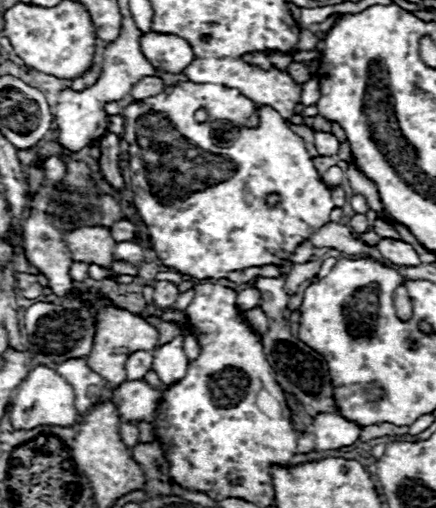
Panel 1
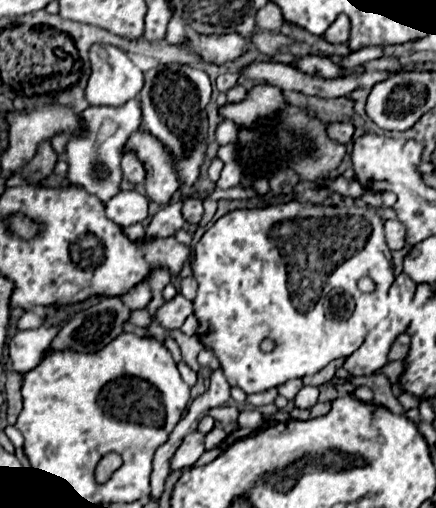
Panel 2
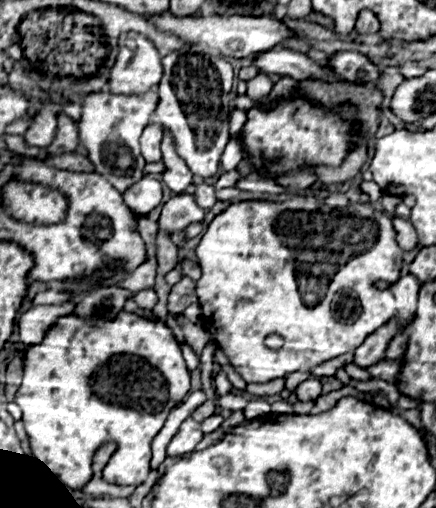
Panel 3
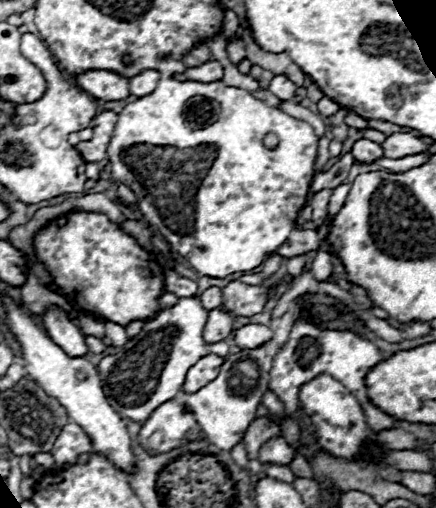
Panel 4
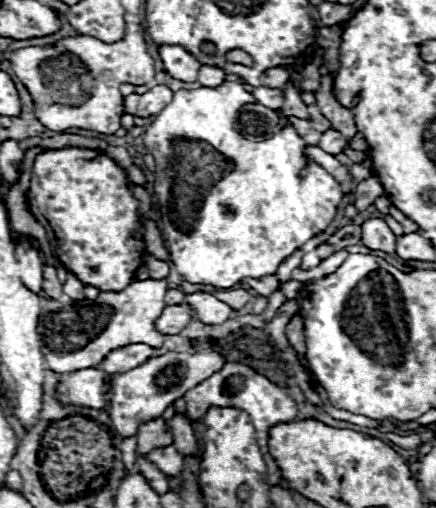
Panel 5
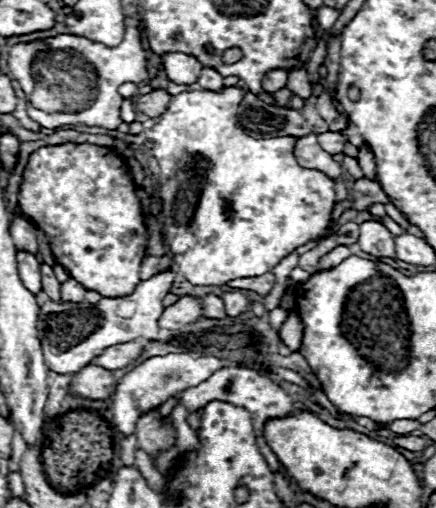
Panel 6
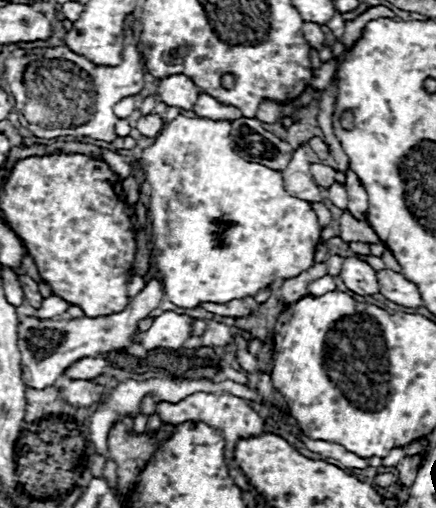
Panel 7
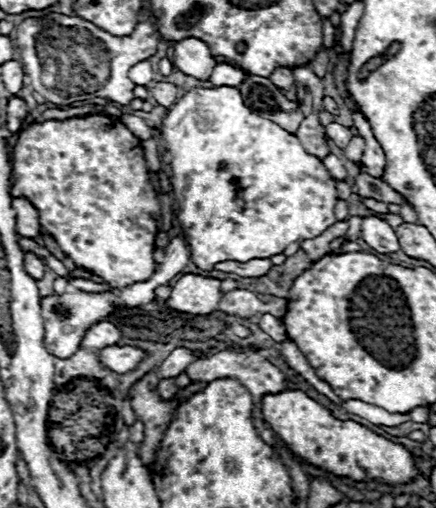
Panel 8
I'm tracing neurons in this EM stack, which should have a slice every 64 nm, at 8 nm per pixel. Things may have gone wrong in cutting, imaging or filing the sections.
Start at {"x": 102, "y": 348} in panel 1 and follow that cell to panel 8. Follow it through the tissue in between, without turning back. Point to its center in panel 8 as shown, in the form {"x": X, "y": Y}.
{"x": 196, "y": 294}

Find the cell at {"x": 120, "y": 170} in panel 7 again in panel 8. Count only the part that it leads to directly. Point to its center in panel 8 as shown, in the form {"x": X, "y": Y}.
{"x": 140, "y": 130}

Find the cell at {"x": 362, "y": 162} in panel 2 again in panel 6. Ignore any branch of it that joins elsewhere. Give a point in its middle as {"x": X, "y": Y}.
{"x": 71, "y": 80}

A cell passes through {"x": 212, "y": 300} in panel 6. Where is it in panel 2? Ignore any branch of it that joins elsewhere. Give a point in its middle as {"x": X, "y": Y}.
{"x": 163, "y": 224}

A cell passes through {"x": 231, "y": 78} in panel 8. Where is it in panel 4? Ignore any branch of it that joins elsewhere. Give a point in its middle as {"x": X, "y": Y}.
{"x": 142, "y": 84}

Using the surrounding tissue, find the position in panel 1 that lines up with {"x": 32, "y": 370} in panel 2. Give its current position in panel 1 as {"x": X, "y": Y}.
{"x": 349, "y": 420}

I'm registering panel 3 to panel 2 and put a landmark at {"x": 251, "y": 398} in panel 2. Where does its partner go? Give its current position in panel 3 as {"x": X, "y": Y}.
{"x": 253, "y": 390}

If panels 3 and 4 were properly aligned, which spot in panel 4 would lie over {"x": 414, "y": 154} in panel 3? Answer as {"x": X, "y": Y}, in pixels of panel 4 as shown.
{"x": 38, "y": 169}

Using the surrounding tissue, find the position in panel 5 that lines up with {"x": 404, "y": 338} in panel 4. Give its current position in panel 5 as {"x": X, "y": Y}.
{"x": 329, "y": 418}

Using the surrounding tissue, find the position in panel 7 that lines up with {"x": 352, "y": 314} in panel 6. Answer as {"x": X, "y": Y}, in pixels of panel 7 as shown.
{"x": 332, "y": 346}

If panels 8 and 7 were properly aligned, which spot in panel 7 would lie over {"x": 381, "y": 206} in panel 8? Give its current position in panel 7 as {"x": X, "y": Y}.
{"x": 361, "y": 248}

